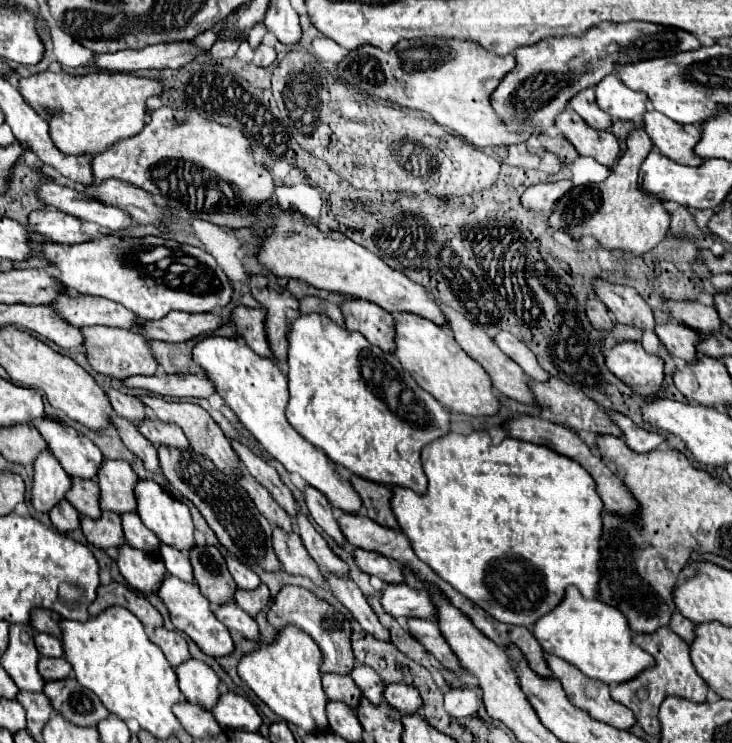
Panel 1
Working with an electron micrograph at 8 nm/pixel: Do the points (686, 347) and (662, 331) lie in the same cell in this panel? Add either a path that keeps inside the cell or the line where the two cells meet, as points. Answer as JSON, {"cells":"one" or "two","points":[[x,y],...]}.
{"cells":"one","points":[[683,336]]}

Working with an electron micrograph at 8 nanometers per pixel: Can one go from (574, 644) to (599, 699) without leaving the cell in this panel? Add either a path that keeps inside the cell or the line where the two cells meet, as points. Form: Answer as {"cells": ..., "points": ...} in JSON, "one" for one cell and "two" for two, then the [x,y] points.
{"cells":"two","points":[[545,654],[559,657],[576,667],[576,669],[579,669],[589,678],[597,679],[610,686]]}

